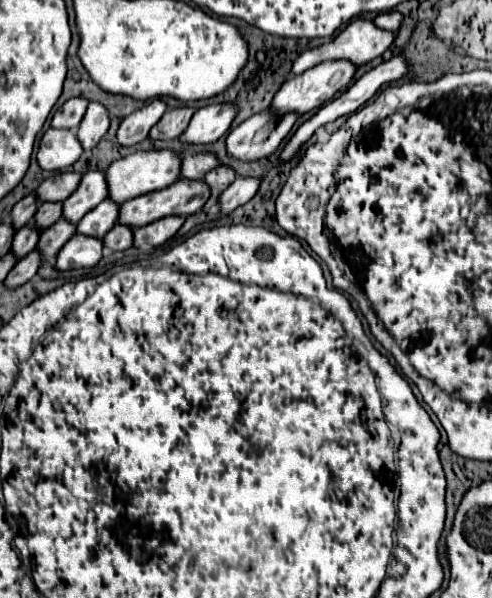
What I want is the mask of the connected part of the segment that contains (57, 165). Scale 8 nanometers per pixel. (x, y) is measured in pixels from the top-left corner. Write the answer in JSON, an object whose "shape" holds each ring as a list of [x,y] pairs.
{"shape":[[[47,129],[39,145],[37,163],[45,171],[63,171],[71,167],[81,157],[81,153],[81,143],[71,131]]]}

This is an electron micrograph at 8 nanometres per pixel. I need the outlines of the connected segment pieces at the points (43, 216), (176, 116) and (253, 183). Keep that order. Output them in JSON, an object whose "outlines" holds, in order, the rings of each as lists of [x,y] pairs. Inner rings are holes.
{"outlines":[[[[45,203],[45,205],[39,205],[33,217],[33,225],[37,231],[43,231],[51,227],[59,217],[61,217],[61,203]]],[[[181,107],[181,109],[171,109],[171,111],[165,111],[165,115],[151,127],[151,133],[149,137],[151,139],[175,139],[179,137],[187,125],[189,125],[189,119],[195,111],[189,109],[189,107]]],[[[237,177],[221,195],[219,195],[219,209],[223,215],[229,215],[231,211],[235,211],[237,207],[245,205],[259,189],[259,179],[255,177]]]]}

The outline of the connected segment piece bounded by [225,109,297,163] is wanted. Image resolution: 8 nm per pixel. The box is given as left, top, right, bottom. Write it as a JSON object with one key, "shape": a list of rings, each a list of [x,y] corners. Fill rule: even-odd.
{"shape":[[[263,111],[247,121],[243,121],[239,127],[235,127],[227,135],[227,153],[233,159],[239,161],[257,161],[277,151],[281,141],[289,135],[293,123],[297,121],[297,113],[289,113],[289,117],[273,117],[273,113]]]}

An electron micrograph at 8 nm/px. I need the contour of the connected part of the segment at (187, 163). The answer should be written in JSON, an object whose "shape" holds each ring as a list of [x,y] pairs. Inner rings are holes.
{"shape":[[[197,153],[197,155],[185,155],[181,163],[181,179],[201,181],[203,175],[211,169],[215,169],[219,161],[211,153]]]}

